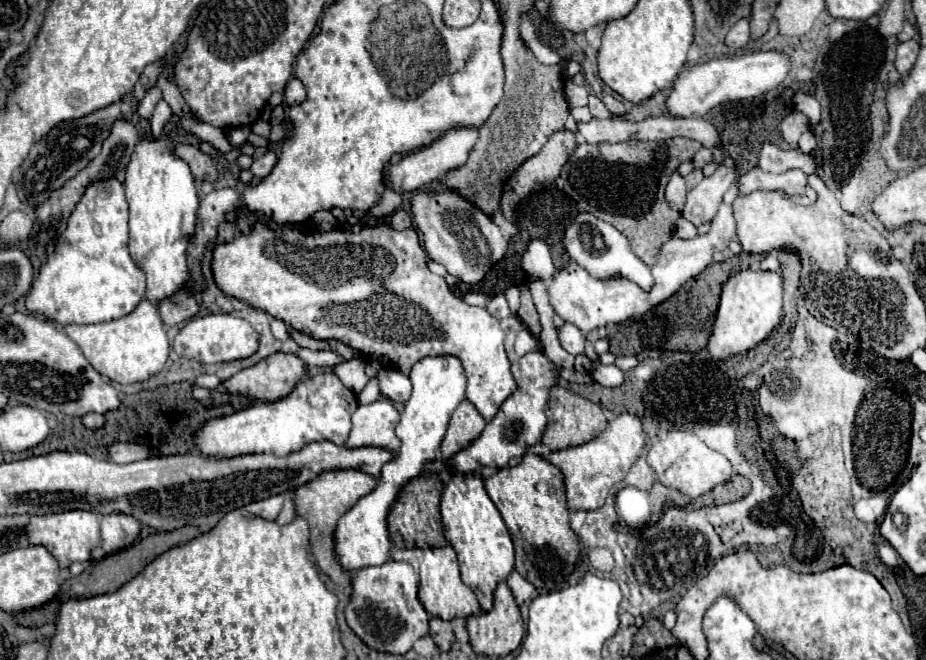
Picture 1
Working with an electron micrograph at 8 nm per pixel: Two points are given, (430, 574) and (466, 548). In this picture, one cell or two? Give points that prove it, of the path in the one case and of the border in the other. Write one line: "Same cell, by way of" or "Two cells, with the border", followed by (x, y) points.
Two cells, with the border (448, 544), (452, 545), (456, 550), (462, 581), (476, 594), (483, 612)

